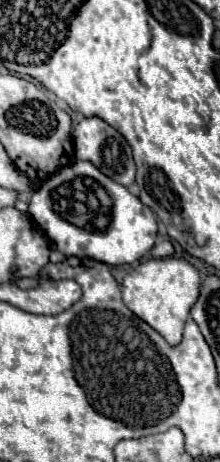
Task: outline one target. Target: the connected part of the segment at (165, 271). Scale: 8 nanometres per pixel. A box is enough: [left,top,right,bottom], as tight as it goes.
[122,259,200,345]

